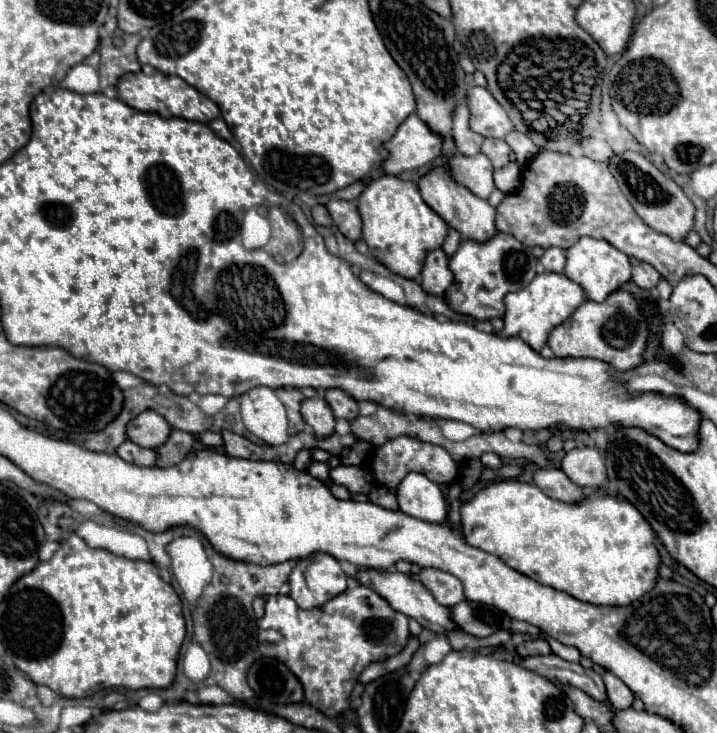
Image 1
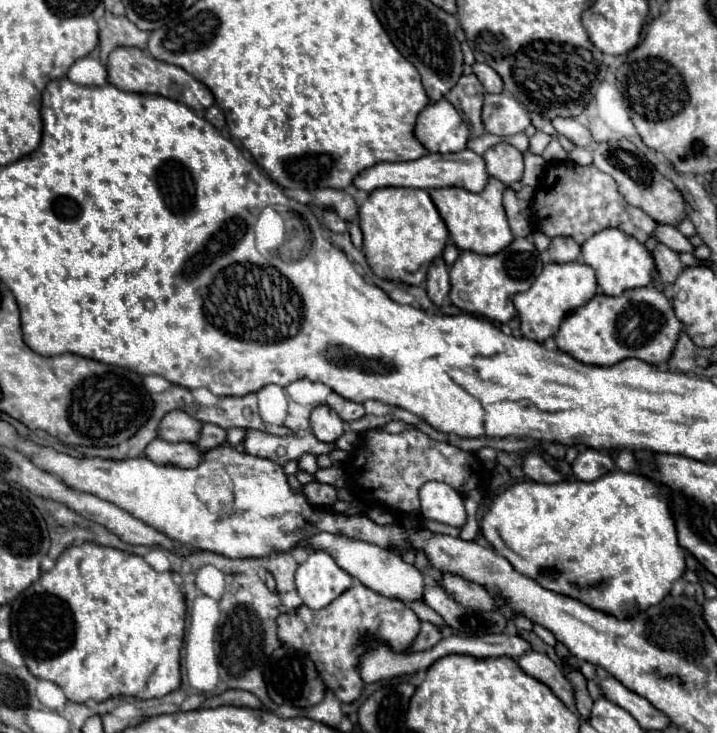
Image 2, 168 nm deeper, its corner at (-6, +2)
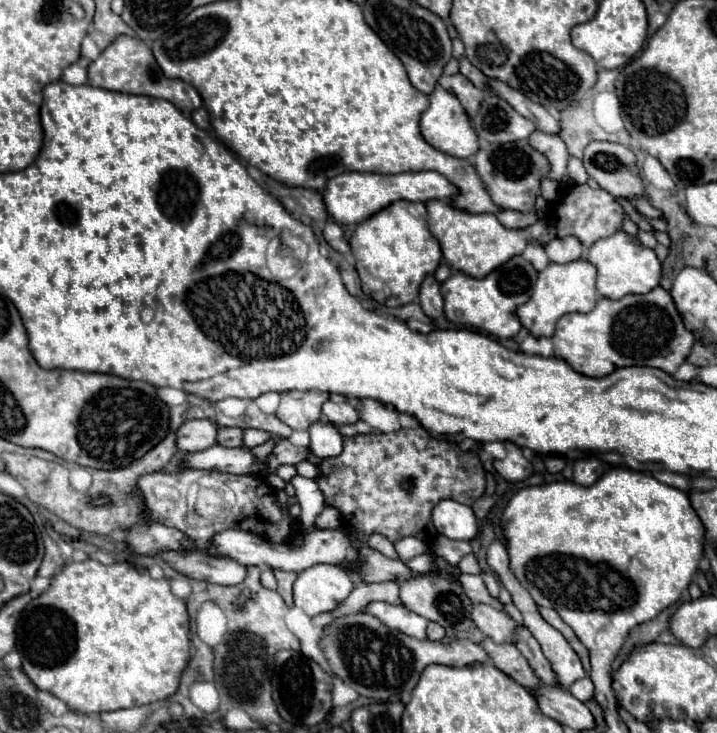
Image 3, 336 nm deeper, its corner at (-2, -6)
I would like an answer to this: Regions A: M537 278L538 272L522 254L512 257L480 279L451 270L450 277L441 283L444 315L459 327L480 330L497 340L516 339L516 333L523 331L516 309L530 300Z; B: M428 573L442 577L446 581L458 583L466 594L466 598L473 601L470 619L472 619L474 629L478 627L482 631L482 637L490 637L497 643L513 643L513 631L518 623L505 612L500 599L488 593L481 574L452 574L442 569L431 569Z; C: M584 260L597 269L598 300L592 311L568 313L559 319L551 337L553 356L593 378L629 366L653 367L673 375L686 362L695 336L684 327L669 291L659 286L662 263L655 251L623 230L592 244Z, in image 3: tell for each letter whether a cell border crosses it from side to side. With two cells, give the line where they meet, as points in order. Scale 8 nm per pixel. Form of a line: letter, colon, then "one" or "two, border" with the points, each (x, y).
A: one
B: two, border (473, 604), (475, 602), (484, 602), (504, 612)
C: two, border (659, 286), (655, 286), (645, 293), (625, 294), (617, 299), (598, 297)

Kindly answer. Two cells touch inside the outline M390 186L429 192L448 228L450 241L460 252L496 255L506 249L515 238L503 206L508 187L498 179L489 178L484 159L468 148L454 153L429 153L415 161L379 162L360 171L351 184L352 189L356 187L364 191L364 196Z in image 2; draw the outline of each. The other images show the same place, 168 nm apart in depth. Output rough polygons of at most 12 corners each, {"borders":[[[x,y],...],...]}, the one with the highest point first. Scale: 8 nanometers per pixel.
{"borders":[[[467,148],[415,161],[376,163],[351,187],[364,196],[390,186],[461,187],[488,181],[486,162]],[[489,178],[480,193],[429,191],[455,247],[496,255],[514,240]]]}

